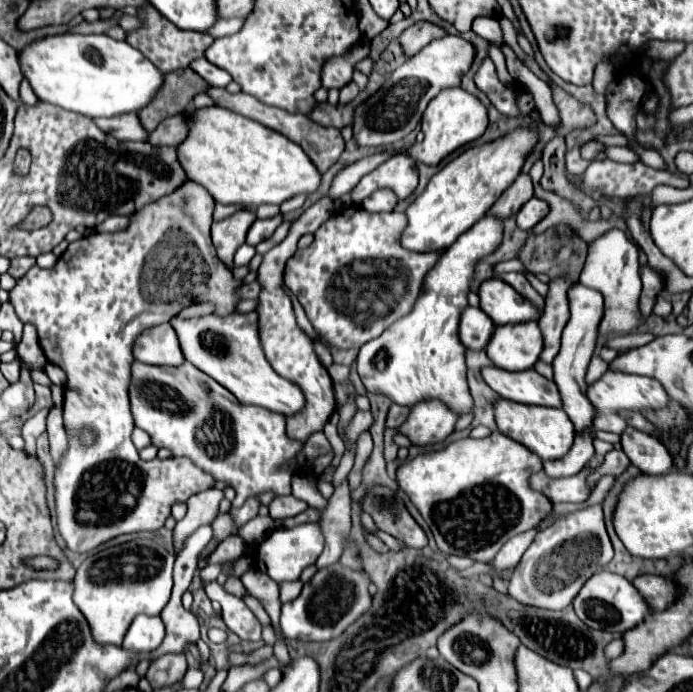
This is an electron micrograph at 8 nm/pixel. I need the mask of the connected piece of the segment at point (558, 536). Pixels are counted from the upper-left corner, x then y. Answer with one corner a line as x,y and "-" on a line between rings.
601,503
577,509
537,533
509,581
509,595
525,605
563,609
577,597
587,579
599,573
611,559
613,545
607,535

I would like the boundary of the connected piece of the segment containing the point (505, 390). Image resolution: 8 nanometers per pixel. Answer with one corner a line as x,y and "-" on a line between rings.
487,367
481,371
485,383
497,391
503,399
525,403
525,405
541,405
541,407
563,407
561,393
557,385
543,375
539,375
535,369
527,369
521,373

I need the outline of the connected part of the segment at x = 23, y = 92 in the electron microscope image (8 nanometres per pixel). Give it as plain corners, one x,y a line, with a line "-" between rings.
23,79
23,81
21,81
19,95
21,95
21,101
23,101
23,103
27,103
27,105
35,105
35,103
37,103
37,95
33,93
33,89
31,89
31,85
29,85
29,81
27,81
27,79

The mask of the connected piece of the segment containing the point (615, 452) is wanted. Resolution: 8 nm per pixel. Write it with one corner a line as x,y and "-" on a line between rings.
611,449
605,455
605,469
601,469
601,473
597,473
597,477
593,477
593,487
601,475
607,475
607,473
609,475
621,475
623,471
627,471
629,465
631,465
631,461
623,449

